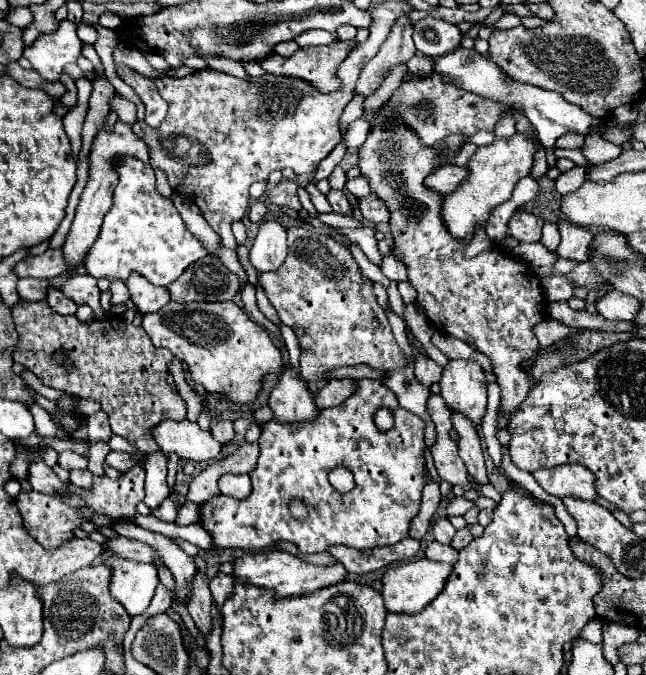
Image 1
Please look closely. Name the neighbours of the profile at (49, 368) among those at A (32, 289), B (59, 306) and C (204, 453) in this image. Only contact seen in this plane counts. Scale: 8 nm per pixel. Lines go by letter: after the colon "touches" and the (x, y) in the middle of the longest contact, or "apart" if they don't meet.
A: touches (32, 301)
B: touches (56, 311)
C: touches (158, 424)

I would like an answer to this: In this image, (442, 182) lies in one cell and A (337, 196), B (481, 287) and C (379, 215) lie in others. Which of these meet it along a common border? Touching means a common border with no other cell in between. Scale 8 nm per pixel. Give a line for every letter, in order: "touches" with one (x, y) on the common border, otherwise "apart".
A: apart
B: touches (432, 172)
C: apart

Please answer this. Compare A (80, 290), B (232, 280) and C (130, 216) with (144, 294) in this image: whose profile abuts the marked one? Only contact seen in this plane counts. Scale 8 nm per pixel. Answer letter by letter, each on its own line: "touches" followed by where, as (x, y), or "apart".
A: apart
B: touches (168, 292)
C: touches (146, 278)

